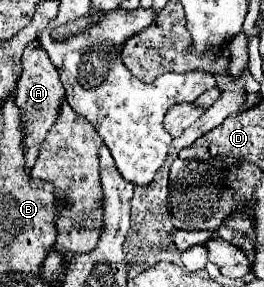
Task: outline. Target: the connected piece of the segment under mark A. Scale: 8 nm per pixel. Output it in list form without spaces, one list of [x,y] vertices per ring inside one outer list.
[[[40,41],[28,43],[22,55],[22,77],[18,79],[16,89],[16,105],[20,107],[22,115],[22,147],[24,147],[24,159],[26,159],[26,171],[30,171],[36,163],[40,143],[44,141],[46,133],[52,129],[52,125],[58,121],[60,107],[64,103],[64,87],[60,83],[58,71],[48,59],[48,53],[40,47]]]

